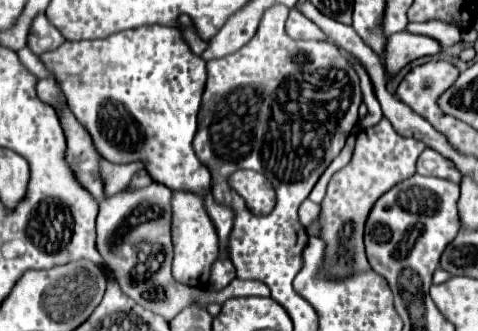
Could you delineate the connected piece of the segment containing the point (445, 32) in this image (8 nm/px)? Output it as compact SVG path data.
M427 20L427 22L413 22L407 26L409 32L417 32L417 34L425 34L431 38L437 38L441 42L443 48L453 46L455 42L459 42L462 36L461 28L455 24L447 24L439 20Z

